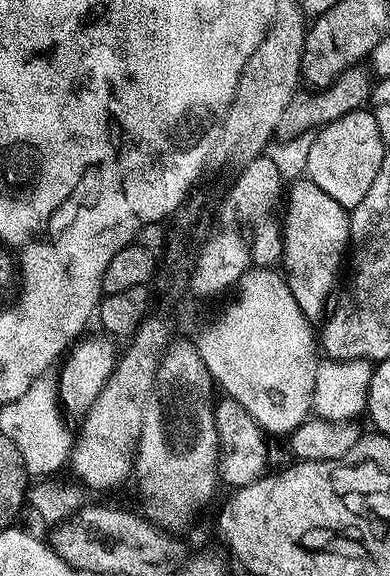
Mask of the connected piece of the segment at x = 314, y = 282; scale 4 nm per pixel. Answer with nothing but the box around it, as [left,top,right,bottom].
[281,177,351,323]

